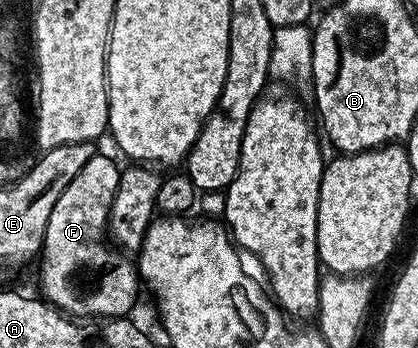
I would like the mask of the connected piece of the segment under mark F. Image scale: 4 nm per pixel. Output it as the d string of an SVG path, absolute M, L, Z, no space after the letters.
M97 153L85 161L85 169L65 185L65 193L57 197L49 225L43 238L42 298L64 315L79 321L102 321L130 316L135 298L141 291L141 276L122 250L102 243L111 222L111 206L119 184L120 164Z

